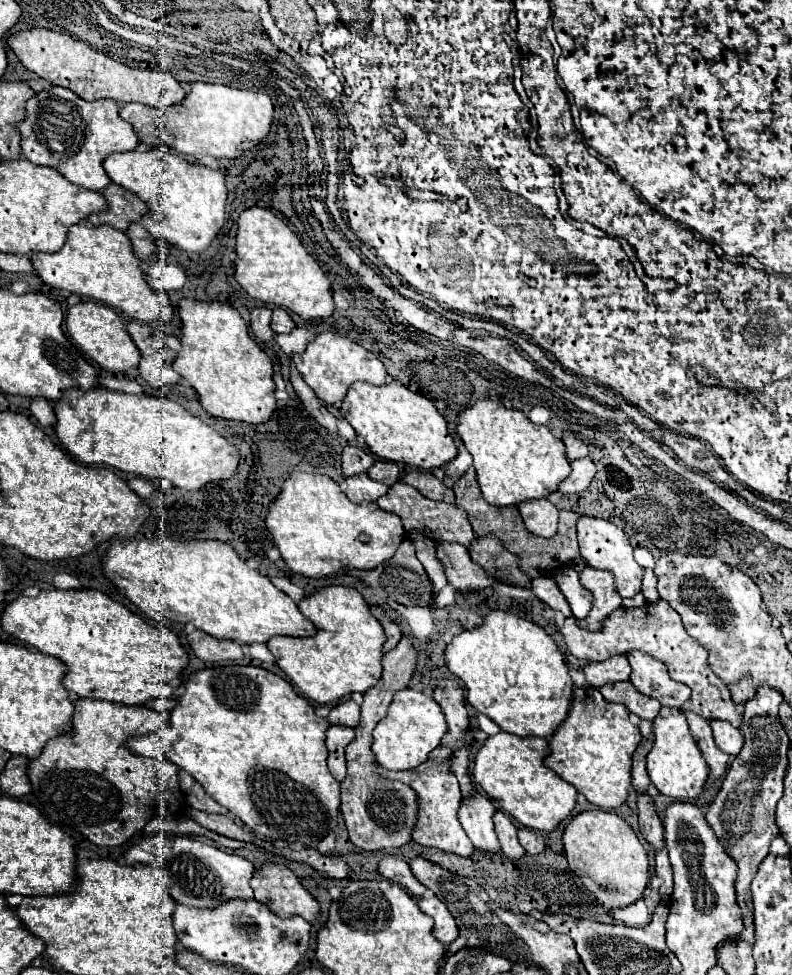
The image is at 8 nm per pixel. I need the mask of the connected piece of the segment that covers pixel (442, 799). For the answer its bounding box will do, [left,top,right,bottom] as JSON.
[374,746,474,858]

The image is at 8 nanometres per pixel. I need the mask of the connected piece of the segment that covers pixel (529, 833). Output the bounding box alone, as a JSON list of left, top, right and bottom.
[518,828,544,854]

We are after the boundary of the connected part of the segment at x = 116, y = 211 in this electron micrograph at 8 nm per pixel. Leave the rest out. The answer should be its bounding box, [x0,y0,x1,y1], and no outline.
[86,184,146,230]

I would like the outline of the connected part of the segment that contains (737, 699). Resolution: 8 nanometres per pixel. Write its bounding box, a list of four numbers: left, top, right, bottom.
[730,678,756,706]

